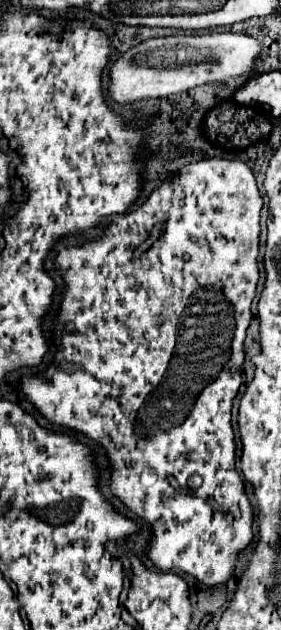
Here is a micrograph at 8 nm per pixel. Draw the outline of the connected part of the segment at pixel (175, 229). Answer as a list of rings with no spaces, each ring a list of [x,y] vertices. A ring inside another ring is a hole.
[[[223,157],[201,159],[197,163],[183,167],[173,181],[163,181],[159,187],[155,187],[139,209],[121,214],[121,217],[113,217],[113,221],[105,227],[105,231],[97,239],[89,239],[81,245],[67,245],[59,249],[55,257],[55,269],[61,275],[65,289],[61,295],[61,305],[55,321],[71,323],[75,331],[71,331],[71,337],[65,337],[65,341],[61,341],[61,347],[57,339],[53,353],[55,365],[47,365],[39,375],[23,375],[19,381],[25,399],[51,425],[83,433],[105,449],[105,457],[111,465],[109,489],[113,497],[117,497],[123,505],[127,505],[127,509],[131,509],[137,517],[141,517],[151,527],[151,539],[145,549],[147,559],[161,571],[181,569],[183,573],[195,577],[201,585],[207,587],[221,585],[231,577],[237,553],[243,547],[247,547],[253,539],[253,531],[251,531],[253,509],[245,495],[245,487],[235,471],[235,433],[231,429],[231,407],[241,387],[243,341],[251,321],[251,301],[255,297],[255,287],[259,279],[257,253],[259,253],[261,207],[263,207],[263,199],[255,185],[253,171],[243,161],[223,159]],[[155,227],[159,227],[157,237],[151,235]]]

